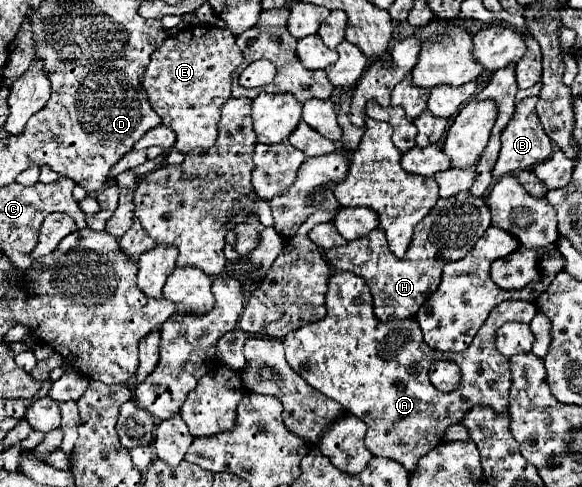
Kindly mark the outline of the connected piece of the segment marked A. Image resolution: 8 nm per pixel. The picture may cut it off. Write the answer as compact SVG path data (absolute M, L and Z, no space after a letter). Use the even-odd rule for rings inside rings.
M334 273L328 279L326 317L318 323L302 325L284 337L286 359L314 389L338 401L368 425L366 449L372 455L390 457L404 465L406 471L414 471L418 459L432 449L432 441L426 439L424 429L432 427L436 433L434 441L440 441L444 429L460 423L462 413L474 407L474 403L488 403L494 411L508 409L512 385L510 365L508 359L496 351L492 339L496 339L496 331L506 321L530 323L538 309L526 301L500 303L464 353L438 353L424 343L416 319L400 321L398 329L380 329L370 301L372 295L362 277L354 273ZM434 359L454 359L462 367L458 391L442 393L430 383L428 369Z

